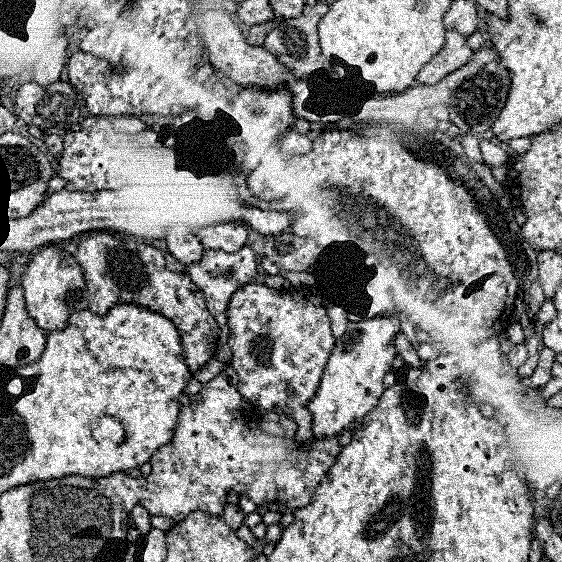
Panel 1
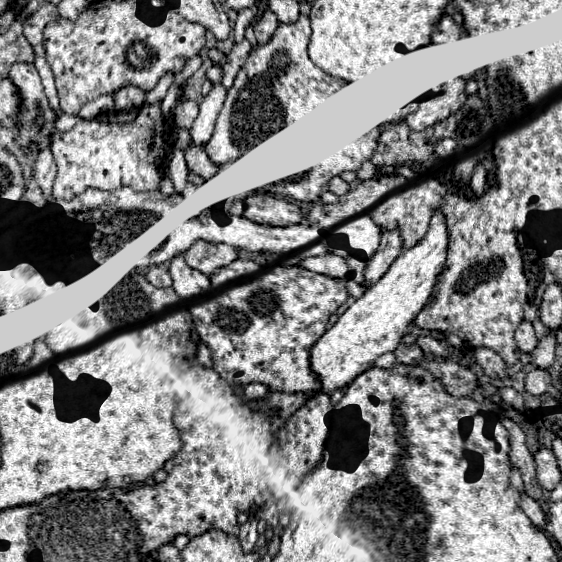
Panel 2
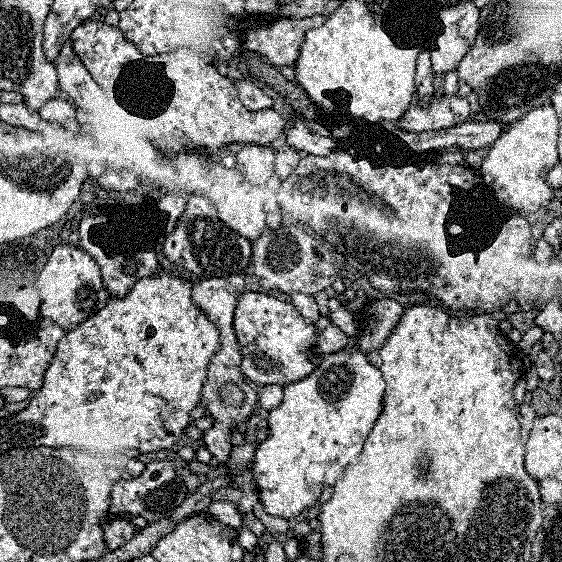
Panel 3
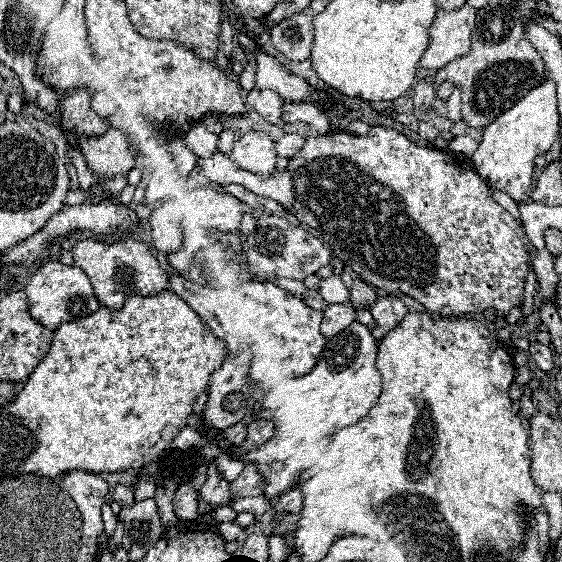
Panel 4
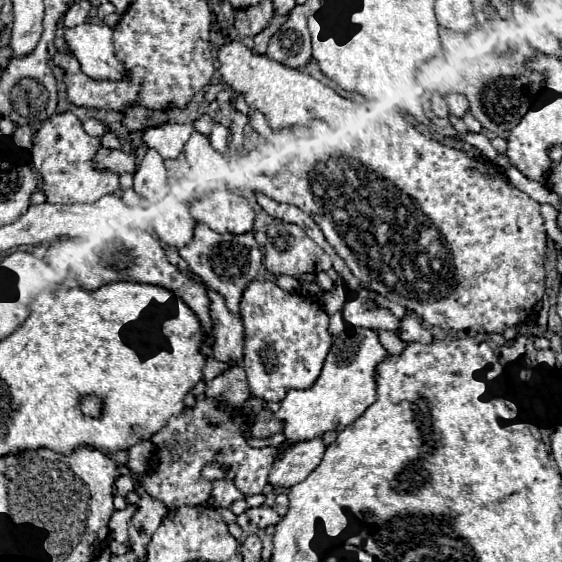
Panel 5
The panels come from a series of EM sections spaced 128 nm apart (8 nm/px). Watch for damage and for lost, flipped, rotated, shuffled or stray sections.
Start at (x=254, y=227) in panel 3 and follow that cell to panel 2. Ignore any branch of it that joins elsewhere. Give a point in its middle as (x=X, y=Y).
(x=206, y=258)

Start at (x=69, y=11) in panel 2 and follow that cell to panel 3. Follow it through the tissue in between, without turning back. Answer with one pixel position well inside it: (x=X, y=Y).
(x=181, y=103)

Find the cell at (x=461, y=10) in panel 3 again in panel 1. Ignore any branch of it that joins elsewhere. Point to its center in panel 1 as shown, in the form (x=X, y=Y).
(x=456, y=55)

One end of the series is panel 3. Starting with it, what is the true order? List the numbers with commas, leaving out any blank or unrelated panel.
3, 4, 5, 1, 2

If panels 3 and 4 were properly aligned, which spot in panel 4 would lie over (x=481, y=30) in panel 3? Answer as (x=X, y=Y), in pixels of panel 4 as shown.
(x=483, y=20)

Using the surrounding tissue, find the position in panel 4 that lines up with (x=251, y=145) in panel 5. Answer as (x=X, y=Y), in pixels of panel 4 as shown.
(x=254, y=132)

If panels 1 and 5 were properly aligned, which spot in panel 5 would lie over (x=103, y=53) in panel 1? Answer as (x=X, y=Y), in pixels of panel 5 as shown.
(x=78, y=41)

